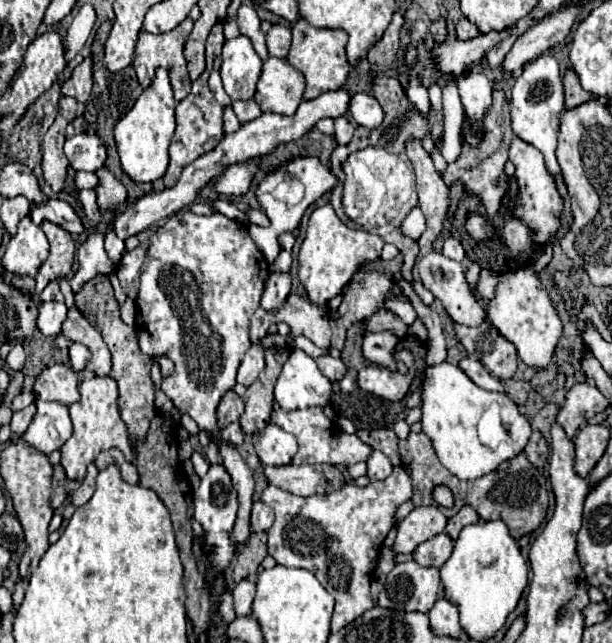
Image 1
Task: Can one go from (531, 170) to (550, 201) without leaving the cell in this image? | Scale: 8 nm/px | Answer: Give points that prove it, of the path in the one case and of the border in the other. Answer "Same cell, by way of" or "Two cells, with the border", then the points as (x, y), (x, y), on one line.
Same cell, by way of (537, 187)

